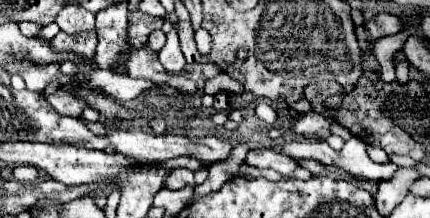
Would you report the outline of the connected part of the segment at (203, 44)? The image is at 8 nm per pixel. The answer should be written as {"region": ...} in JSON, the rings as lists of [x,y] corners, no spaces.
{"region":[[[198,29],[198,31],[194,33],[194,37],[196,37],[196,43],[198,43],[198,51],[202,53],[202,57],[206,57],[206,55],[210,53],[210,49],[212,49],[212,39],[210,39],[210,35],[208,35],[204,29]]]}

